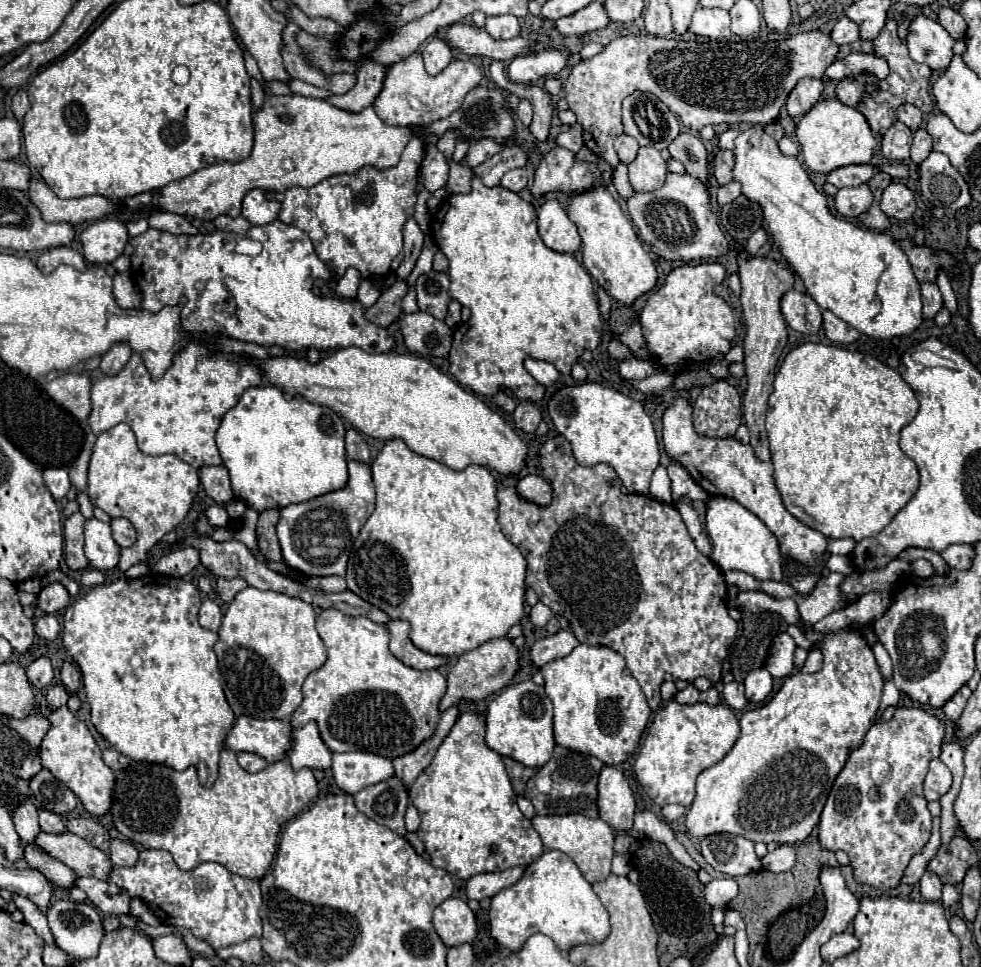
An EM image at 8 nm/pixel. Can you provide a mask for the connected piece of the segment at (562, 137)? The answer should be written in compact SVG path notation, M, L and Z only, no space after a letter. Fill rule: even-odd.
M578 123L556 137L556 147L564 147L564 149L568 149L572 153L576 153L582 145L584 145L584 141L582 141L582 125L578 125Z

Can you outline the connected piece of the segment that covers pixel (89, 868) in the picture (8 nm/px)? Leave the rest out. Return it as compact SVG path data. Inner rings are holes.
M68 831L62 835L40 833L36 837L36 843L48 855L74 869L78 877L96 877L100 881L106 881L106 877L110 875L112 869L110 857L74 833Z

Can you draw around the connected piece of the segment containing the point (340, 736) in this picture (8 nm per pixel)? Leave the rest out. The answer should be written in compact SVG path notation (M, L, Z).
M324 609L316 619L316 631L324 641L328 661L318 671L312 671L306 677L302 685L304 699L292 713L294 729L304 727L308 721L316 721L320 737L332 753L362 749L368 753L378 753L386 759L402 757L414 751L422 741L432 737L442 717L442 713L438 711L438 703L446 693L446 679L438 669L418 671L400 663L388 649L386 627L370 621L368 617L350 617L338 609Z

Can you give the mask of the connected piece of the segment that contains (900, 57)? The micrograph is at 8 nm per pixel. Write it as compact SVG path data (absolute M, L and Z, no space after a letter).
M888 17L882 33L872 41L872 49L874 49L872 53L886 59L886 63L890 67L890 75L886 79L878 81L878 77L870 77L870 73L862 73L862 77L846 77L846 81L840 81L836 85L838 101L842 101L848 107L858 109L868 119L868 123L876 135L884 135L888 131L888 127L896 121L896 109L904 103L914 103L916 107L922 109L922 113L932 111L932 97L930 97L932 71L928 65L920 65L910 59L906 41L898 37L896 27L898 27L896 19Z

